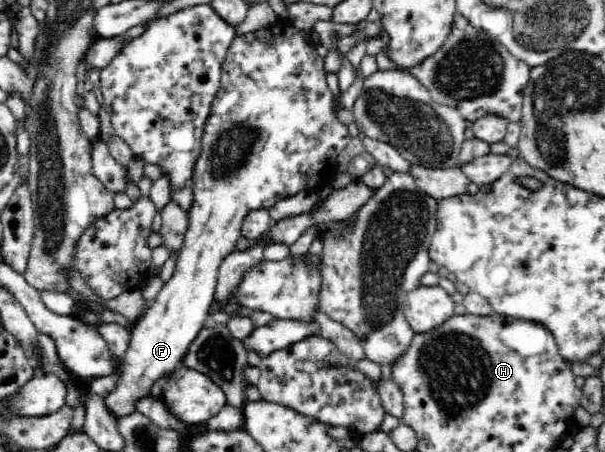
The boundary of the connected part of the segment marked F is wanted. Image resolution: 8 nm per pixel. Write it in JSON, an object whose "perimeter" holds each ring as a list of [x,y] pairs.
{"perimeter":[[[278,18],[276,22],[270,26],[250,32],[240,34],[232,41],[231,47],[228,49],[226,58],[222,64],[221,85],[220,90],[212,100],[210,114],[206,118],[204,124],[204,133],[200,140],[200,154],[194,160],[194,172],[190,185],[192,186],[193,201],[188,211],[188,226],[184,234],[182,246],[177,254],[175,268],[172,276],[162,286],[161,290],[156,294],[155,298],[150,302],[146,312],[134,322],[130,329],[131,342],[128,351],[124,358],[124,366],[122,366],[122,376],[117,380],[117,386],[110,392],[106,405],[108,409],[120,418],[120,416],[130,415],[135,412],[135,405],[139,399],[147,396],[151,392],[151,386],[157,379],[164,375],[171,374],[175,369],[181,366],[184,356],[188,353],[188,348],[192,342],[199,336],[199,330],[204,328],[207,320],[208,310],[210,310],[210,302],[215,298],[215,288],[219,273],[219,266],[226,256],[236,249],[236,242],[241,236],[241,226],[246,215],[251,210],[269,209],[272,208],[279,200],[284,200],[298,194],[300,191],[314,193],[326,186],[330,186],[332,181],[339,173],[337,169],[338,155],[350,142],[354,134],[354,128],[342,124],[338,121],[336,113],[332,111],[332,90],[326,84],[326,69],[324,69],[324,58],[318,54],[315,46],[311,43],[308,33],[296,28],[289,19]]]}

